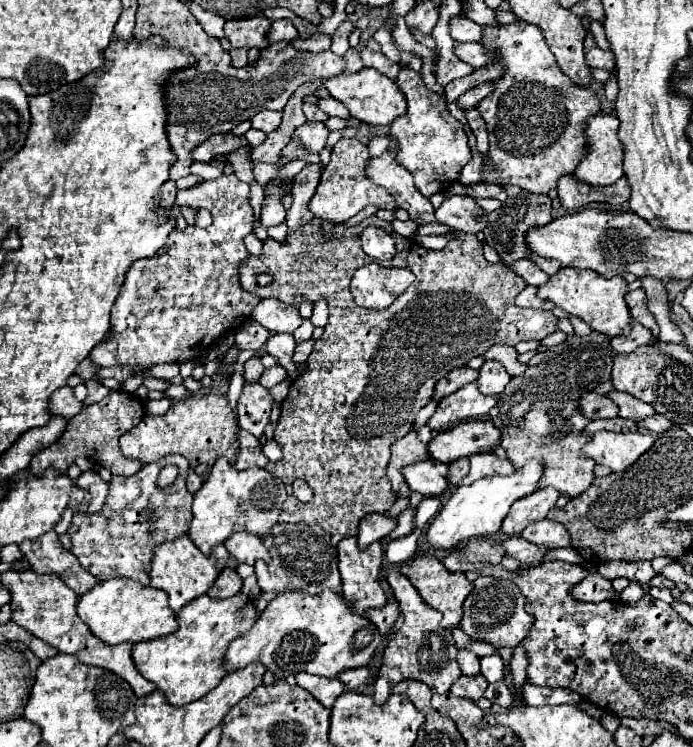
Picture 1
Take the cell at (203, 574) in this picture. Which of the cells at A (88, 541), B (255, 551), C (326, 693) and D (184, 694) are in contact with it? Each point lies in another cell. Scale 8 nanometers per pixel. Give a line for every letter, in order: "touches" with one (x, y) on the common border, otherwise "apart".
A: touches (152, 554)
B: touches (226, 549)
C: apart
D: touches (190, 601)

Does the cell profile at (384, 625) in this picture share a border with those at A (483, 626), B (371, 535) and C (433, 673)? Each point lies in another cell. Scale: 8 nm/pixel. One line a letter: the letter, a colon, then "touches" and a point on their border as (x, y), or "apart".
A: apart
B: apart
C: touches (397, 605)

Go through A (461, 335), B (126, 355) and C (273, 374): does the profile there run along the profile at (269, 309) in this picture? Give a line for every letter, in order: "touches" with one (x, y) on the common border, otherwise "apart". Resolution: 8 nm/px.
A: touches (280, 301)
B: touches (254, 308)
C: apart

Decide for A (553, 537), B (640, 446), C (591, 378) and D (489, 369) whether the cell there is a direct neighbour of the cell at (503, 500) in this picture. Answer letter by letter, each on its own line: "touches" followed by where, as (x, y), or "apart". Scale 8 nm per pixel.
A: apart
B: apart
C: touches (543, 470)
D: apart

